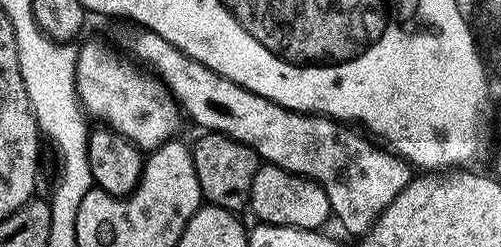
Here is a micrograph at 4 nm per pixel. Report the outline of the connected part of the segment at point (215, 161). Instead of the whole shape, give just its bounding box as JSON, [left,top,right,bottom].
[191,132,262,213]

